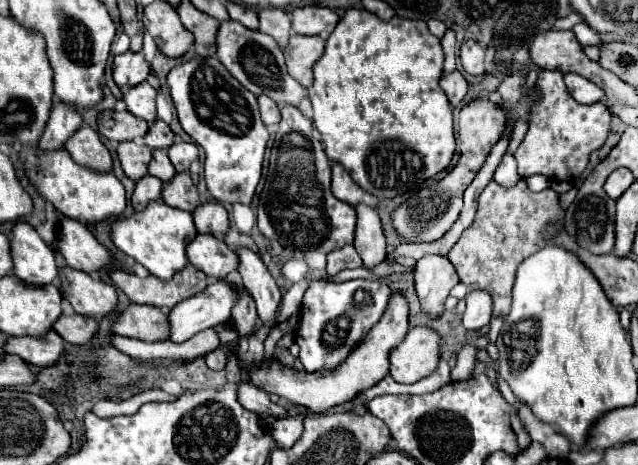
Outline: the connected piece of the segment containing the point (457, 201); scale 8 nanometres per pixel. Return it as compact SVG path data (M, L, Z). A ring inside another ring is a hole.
M487 97L473 99L467 103L459 113L459 151L461 157L453 171L449 171L441 181L433 183L427 189L421 189L417 195L413 195L407 203L397 207L393 211L393 225L395 231L405 241L437 241L441 239L457 221L461 207L463 207L463 193L467 185L473 181L477 171L483 167L491 147L501 139L501 133L505 131L505 113L499 105L491 103Z

